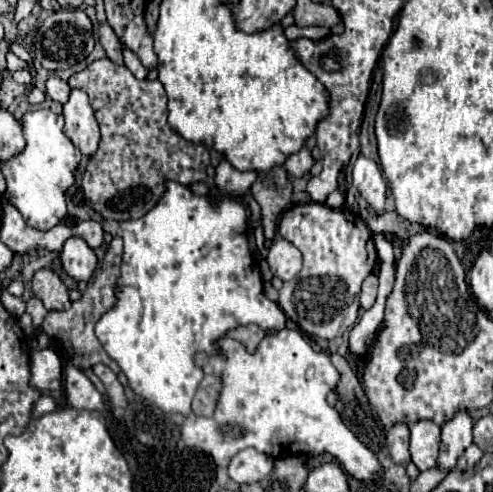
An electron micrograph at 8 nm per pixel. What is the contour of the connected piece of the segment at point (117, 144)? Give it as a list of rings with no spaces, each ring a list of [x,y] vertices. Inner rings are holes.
[[[108,58],[94,60],[86,66],[86,70],[74,74],[68,84],[72,88],[80,88],[88,94],[92,108],[96,110],[96,120],[100,124],[102,140],[98,144],[96,154],[90,156],[88,166],[82,176],[82,192],[86,204],[102,214],[106,220],[126,220],[144,216],[162,196],[164,180],[176,180],[180,184],[202,182],[206,180],[206,168],[210,164],[210,156],[204,144],[184,140],[176,130],[168,126],[168,96],[160,80],[136,80],[126,66],[114,64]]]

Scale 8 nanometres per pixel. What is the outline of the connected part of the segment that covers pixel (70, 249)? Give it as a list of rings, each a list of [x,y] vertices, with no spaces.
[[[68,238],[60,252],[60,260],[68,276],[72,276],[74,280],[84,280],[84,282],[88,282],[98,262],[94,250],[88,248],[88,244],[82,238]]]

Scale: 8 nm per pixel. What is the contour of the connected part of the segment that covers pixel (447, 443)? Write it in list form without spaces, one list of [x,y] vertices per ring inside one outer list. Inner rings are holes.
[[[458,410],[450,422],[442,424],[438,468],[450,472],[456,466],[458,456],[472,444],[472,418],[468,410]]]

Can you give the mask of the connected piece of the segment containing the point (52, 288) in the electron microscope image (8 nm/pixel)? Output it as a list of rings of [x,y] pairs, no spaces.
[[[38,270],[32,278],[32,292],[38,300],[42,300],[46,310],[68,310],[70,308],[70,298],[68,290],[54,274],[52,270]]]

